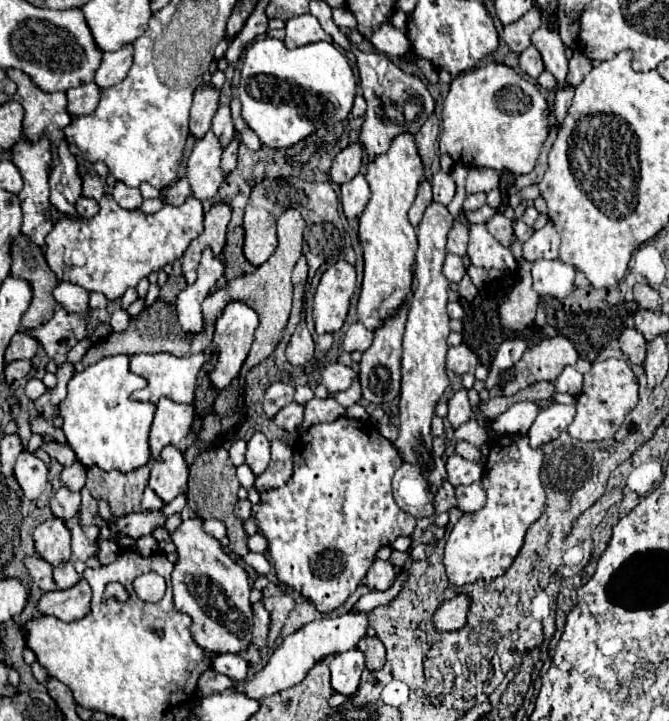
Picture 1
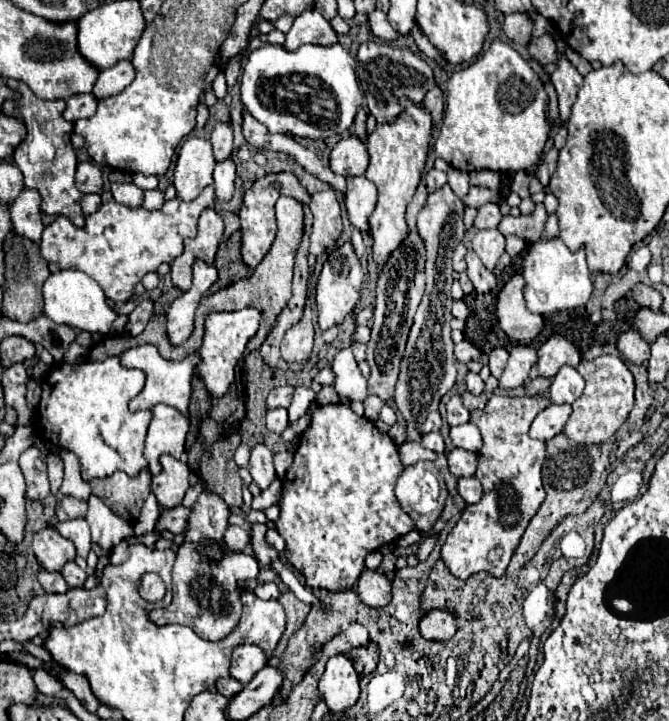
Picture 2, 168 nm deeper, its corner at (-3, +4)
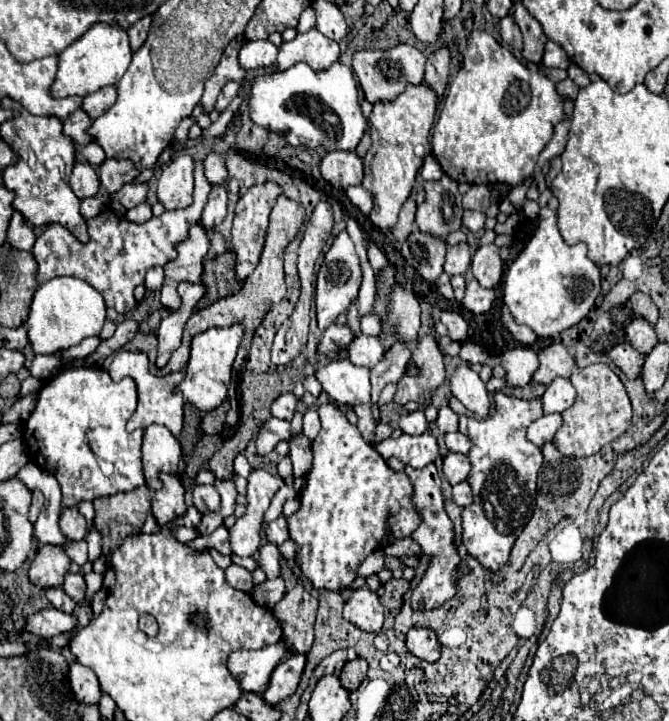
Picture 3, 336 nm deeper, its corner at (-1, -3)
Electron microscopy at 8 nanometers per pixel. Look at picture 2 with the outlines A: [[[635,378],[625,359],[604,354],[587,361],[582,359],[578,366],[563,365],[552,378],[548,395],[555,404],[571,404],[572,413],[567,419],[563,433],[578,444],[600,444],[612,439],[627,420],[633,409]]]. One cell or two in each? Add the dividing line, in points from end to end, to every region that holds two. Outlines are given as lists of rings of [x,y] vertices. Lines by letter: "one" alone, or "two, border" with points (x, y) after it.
A: two, border (576, 367), (584, 380), (584, 385), (580, 394), (570, 403)

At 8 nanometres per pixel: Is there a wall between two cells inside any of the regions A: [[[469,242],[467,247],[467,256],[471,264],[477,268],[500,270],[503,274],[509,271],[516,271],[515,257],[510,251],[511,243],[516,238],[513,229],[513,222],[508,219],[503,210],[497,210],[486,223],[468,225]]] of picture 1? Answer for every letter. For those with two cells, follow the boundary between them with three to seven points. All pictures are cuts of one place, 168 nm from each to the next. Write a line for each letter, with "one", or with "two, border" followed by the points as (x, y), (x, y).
A: two, border (485, 223), (487, 230), (500, 243), (509, 247)

